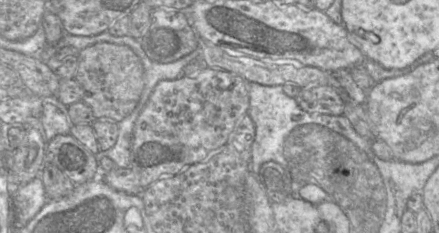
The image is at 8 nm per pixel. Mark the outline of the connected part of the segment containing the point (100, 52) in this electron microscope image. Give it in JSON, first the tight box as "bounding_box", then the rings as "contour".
{"bounding_box":[75,42,144,122],"contour":[[[99,42],[82,49],[77,53],[78,67],[75,80],[83,90],[82,101],[93,112],[95,119],[120,122],[136,107],[144,88],[144,70],[140,58],[127,45]]]}

